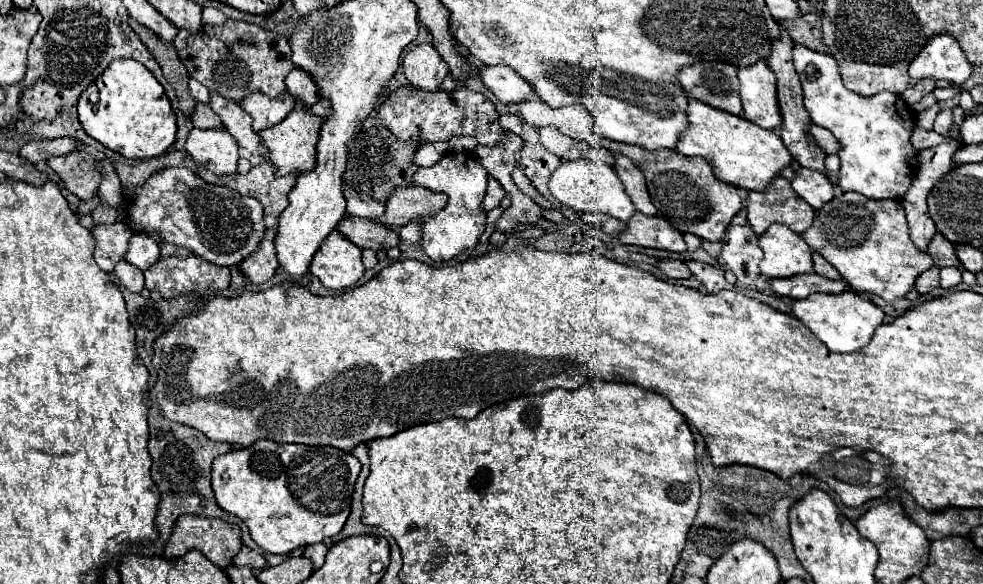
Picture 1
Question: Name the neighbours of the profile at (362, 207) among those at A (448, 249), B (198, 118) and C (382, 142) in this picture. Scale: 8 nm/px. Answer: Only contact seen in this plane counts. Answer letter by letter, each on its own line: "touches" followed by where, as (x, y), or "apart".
A: apart
B: apart
C: touches (363, 193)

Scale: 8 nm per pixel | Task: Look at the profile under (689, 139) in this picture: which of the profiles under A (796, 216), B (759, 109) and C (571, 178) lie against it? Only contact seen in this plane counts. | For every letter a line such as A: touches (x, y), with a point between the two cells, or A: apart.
A: touches (766, 187)
B: touches (757, 125)
C: apart

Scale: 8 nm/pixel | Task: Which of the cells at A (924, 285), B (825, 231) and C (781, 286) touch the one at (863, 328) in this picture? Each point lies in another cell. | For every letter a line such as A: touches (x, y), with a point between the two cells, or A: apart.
A: apart
B: touches (855, 290)
C: touches (822, 292)

